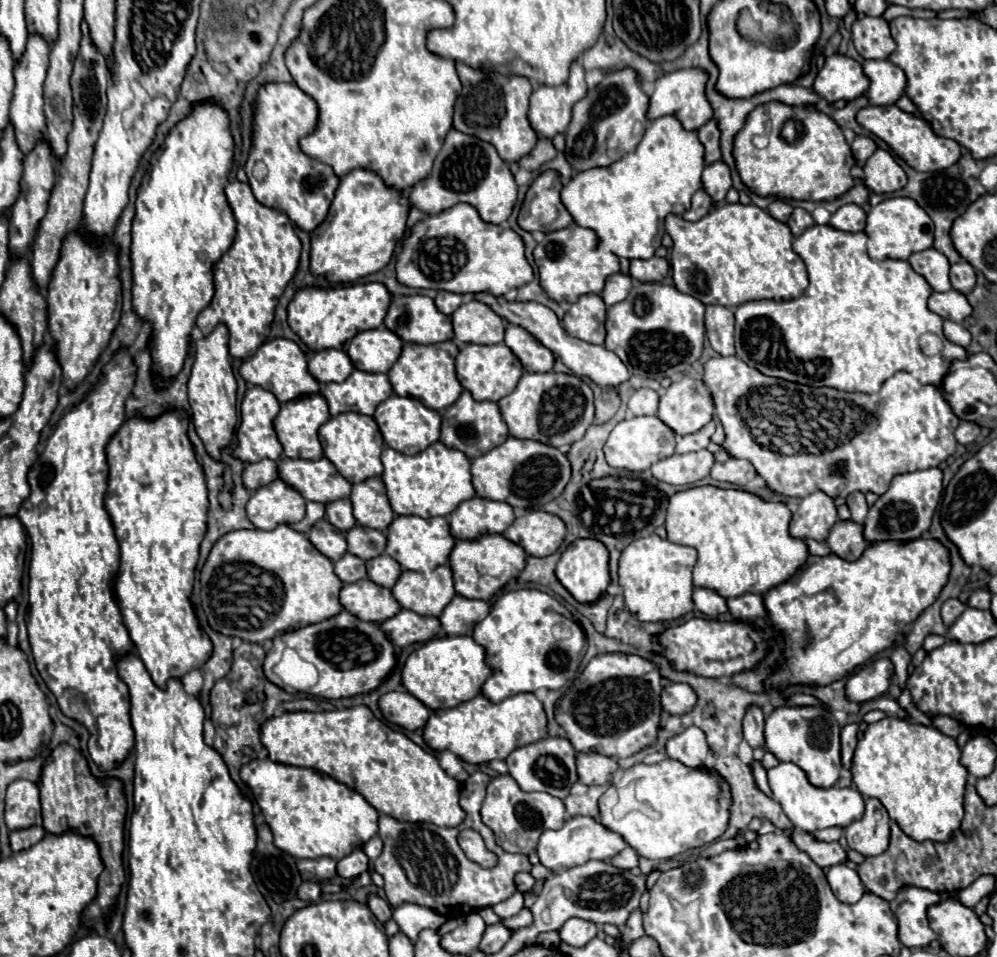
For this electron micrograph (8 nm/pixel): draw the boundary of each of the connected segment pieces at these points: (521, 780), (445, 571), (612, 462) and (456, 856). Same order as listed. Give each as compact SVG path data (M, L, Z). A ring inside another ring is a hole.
M544 737L536 743L524 745L514 749L506 757L508 773L516 783L520 785L522 791L546 791L554 797L564 799L570 791L570 787L576 783L576 751L564 737Z
M448 565L436 567L430 573L402 571L392 587L392 595L404 609L438 617L456 595L452 571Z
M634 417L634 419L620 421L612 429L612 433L604 445L604 455L606 455L606 461L610 467L628 469L628 471L646 471L656 461L674 455L674 447L676 447L674 431L670 427L666 427L658 417Z
M482 771L472 773L464 781L460 793L460 807L466 811L466 819L452 829L438 827L434 823L402 823L390 815L380 815L378 835L384 841L384 851L374 861L374 871L384 877L386 899L392 907L398 907L402 903L416 903L434 909L442 917L456 919L482 907L496 905L516 891L514 875L518 871L530 871L532 865L528 861L528 855L512 855L498 847L492 829L482 823L480 807L484 801L488 781L490 777ZM468 827L482 835L488 851L496 853L498 863L492 869L484 869L482 865L470 861L460 849L456 837L462 829Z

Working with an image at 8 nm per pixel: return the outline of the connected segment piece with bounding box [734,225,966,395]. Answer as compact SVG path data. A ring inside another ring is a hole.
M814 225L796 237L792 241L792 249L800 259L804 259L810 285L798 299L784 303L748 301L736 307L736 355L764 375L810 387L834 387L838 391L860 391L872 395L880 391L884 379L896 371L914 375L922 385L940 387L950 363L954 359L964 359L966 351L942 335L940 315L926 307L926 301L932 293L932 287L928 287L926 279L916 275L908 261L888 259L884 263L874 263L868 257L866 241L868 237L864 233L846 233L828 225ZM922 333L936 333L944 343L942 353L926 357L918 347Z

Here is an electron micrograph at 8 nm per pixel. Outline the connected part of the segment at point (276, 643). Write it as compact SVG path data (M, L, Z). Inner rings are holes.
M340 611L336 617L330 617L322 623L288 631L272 639L272 649L266 653L262 669L266 679L276 685L280 685L280 679L272 673L272 667L280 661L284 647L292 647L300 651L300 657L304 661L310 661L316 665L320 679L310 689L310 695L322 697L322 699L342 699L342 697L352 697L360 693L370 693L390 675L396 663L394 647L388 641L388 637L380 631L380 627L376 623L364 623L348 611Z

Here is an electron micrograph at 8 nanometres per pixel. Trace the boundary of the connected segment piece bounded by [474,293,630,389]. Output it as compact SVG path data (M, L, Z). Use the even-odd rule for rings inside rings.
M478 293L474 295L478 301L486 303L492 311L496 311L498 315L502 315L508 323L514 323L514 325L520 325L524 327L526 331L530 331L542 345L546 345L556 357L562 359L562 363L578 377L588 377L590 381L594 381L598 387L602 389L616 389L620 383L628 381L630 379L630 371L624 367L624 363L620 361L620 357L612 351L608 351L604 345L592 345L592 343L586 343L586 341L580 341L576 337L570 337L564 327L560 325L556 313L540 303L516 303L516 301L508 301L504 305L498 305L496 303L496 297L494 295L488 295L488 293Z

